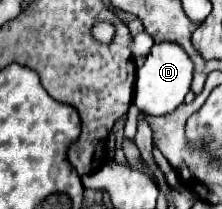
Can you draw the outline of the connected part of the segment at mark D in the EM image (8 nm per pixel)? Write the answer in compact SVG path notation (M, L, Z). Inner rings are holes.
M158 43L148 53L144 65L136 71L134 83L134 105L146 115L166 115L172 113L190 91L192 83L192 61L184 53L184 49L176 47L176 43Z

